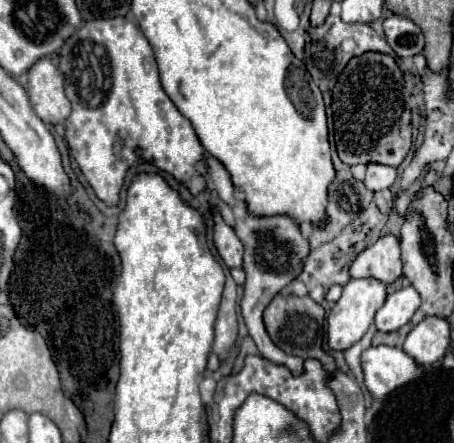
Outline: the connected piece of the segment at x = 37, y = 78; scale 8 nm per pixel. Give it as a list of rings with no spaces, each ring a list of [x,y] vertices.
[[[40,58],[28,72],[28,96],[34,112],[46,124],[60,124],[70,114],[64,94],[64,74],[48,58]]]

